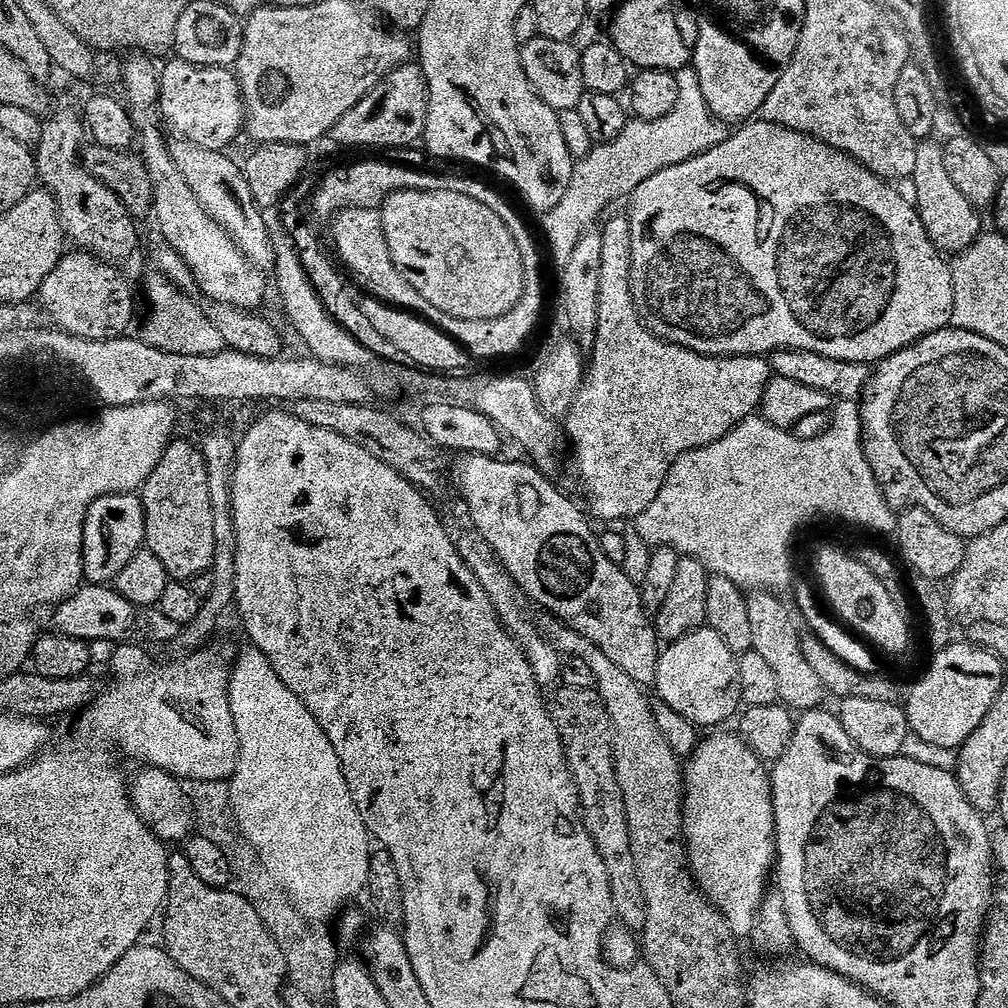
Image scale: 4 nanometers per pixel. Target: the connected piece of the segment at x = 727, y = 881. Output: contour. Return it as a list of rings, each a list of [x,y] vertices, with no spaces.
[[[708,734],[704,741],[697,746],[692,752],[692,757],[686,760],[684,773],[684,839],[688,849],[688,862],[692,866],[692,875],[695,876],[697,884],[700,886],[701,892],[711,900],[715,908],[718,908],[722,915],[726,918],[726,922],[730,926],[732,933],[737,938],[751,937],[755,928],[756,917],[759,914],[759,908],[762,906],[765,895],[769,891],[768,871],[773,871],[774,865],[778,859],[776,855],[776,815],[774,814],[774,806],[772,805],[772,781],[770,779],[769,769],[766,767],[765,761],[760,760],[754,754],[754,750],[750,750],[750,746],[745,740],[741,740],[739,735],[732,736],[712,736],[716,734]]]

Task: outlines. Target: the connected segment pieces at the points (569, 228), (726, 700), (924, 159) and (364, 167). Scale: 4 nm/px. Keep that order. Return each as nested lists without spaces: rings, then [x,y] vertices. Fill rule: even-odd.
[[[695,67],[681,68],[676,77],[680,83],[678,106],[666,114],[666,118],[629,119],[618,139],[609,144],[595,145],[591,152],[575,161],[570,187],[566,189],[562,202],[542,216],[544,232],[548,235],[548,244],[557,265],[562,266],[568,261],[570,254],[574,254],[574,246],[578,246],[578,238],[582,238],[582,234],[609,211],[607,208],[615,200],[631,197],[636,188],[654,174],[709,152],[728,139],[729,129],[717,121],[706,106],[706,98],[702,98],[702,86]]]
[[[707,626],[696,629],[678,642],[667,645],[660,653],[656,667],[654,691],[676,716],[712,730],[715,724],[724,724],[737,715],[741,707],[738,656]]]
[[[929,138],[926,140],[919,141],[916,149],[918,150],[918,159],[914,165],[914,174],[911,176],[914,186],[918,186],[918,202],[916,203],[916,211],[919,212],[922,218],[922,226],[926,230],[926,234],[932,239],[933,244],[940,249],[941,253],[944,254],[955,254],[957,252],[965,252],[977,239],[979,239],[982,233],[982,227],[980,227],[980,216],[982,216],[981,209],[974,207],[970,202],[970,198],[966,198],[958,190],[958,186],[954,186],[954,181],[950,178],[950,173],[946,171],[946,158],[944,157],[944,144],[938,142],[935,144],[935,139]]]
[[[364,160],[361,164],[352,164],[349,168],[329,171],[328,175],[316,189],[314,199],[320,212],[339,214],[346,208],[379,209],[388,197],[395,192],[453,192],[466,194],[466,198],[474,198],[474,202],[482,202],[482,206],[490,206],[490,210],[500,212],[500,196],[488,184],[480,180],[471,180],[468,176],[439,176],[436,172],[419,172],[416,168],[403,168],[400,164],[383,164],[380,160]]]

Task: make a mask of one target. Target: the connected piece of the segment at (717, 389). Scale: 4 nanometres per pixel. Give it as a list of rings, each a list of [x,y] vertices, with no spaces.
[[[609,215],[602,224],[602,282],[598,294],[598,330],[596,340],[590,349],[586,360],[584,381],[570,406],[570,410],[563,417],[562,428],[570,441],[570,452],[576,455],[576,472],[584,483],[584,492],[588,495],[588,504],[592,512],[600,520],[628,520],[635,521],[658,498],[658,490],[666,482],[672,464],[682,458],[682,454],[705,448],[715,440],[720,440],[735,424],[740,424],[753,415],[764,403],[764,391],[769,380],[772,379],[771,363],[764,356],[703,356],[689,348],[677,344],[668,344],[660,340],[644,326],[634,306],[634,298],[630,290],[630,258],[632,257],[632,222],[627,215]]]

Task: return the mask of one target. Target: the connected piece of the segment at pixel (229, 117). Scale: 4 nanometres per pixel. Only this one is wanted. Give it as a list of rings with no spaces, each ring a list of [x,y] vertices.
[[[172,58],[167,61],[169,62],[165,68],[162,68],[162,71],[159,73],[160,77],[160,103],[158,105],[159,115],[164,116],[163,123],[176,131],[175,135],[177,137],[183,138],[185,140],[189,140],[190,142],[194,142],[198,146],[206,146],[206,150],[214,150],[215,152],[225,151],[229,146],[228,143],[231,142],[232,139],[235,138],[236,135],[241,135],[242,129],[246,124],[246,113],[244,111],[244,97],[240,95],[240,81],[232,68],[198,68],[196,65],[191,64],[190,62],[186,62],[185,60],[181,60],[179,58]]]

